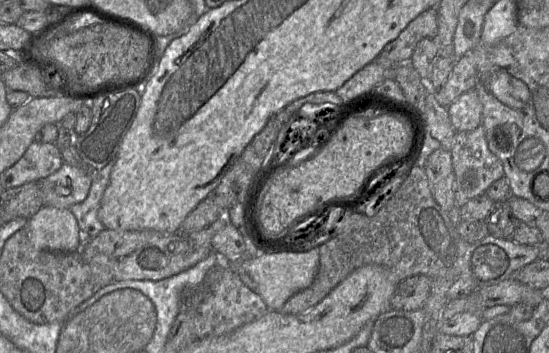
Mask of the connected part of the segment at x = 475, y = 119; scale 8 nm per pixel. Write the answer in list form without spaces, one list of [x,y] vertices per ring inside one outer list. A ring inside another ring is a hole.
[[[475,89],[463,93],[447,110],[456,132],[473,131],[481,126],[483,107]]]

